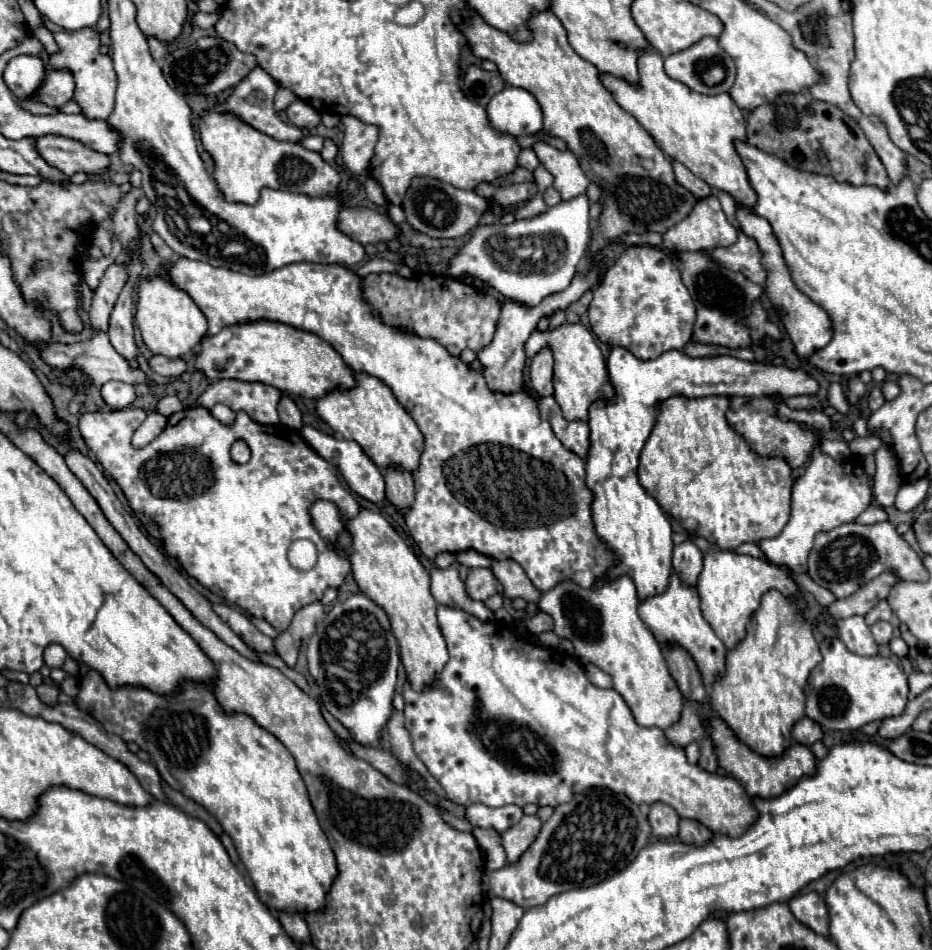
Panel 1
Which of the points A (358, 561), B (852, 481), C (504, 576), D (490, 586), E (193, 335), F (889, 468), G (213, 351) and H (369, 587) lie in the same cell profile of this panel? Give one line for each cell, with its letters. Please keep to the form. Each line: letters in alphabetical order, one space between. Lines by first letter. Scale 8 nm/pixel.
A H
B
C
D
E
F
G

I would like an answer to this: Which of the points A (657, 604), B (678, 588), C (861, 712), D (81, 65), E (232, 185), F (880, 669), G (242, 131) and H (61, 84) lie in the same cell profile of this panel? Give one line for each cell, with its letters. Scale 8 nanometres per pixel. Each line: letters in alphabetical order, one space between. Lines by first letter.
A B
C F
D
E G
H

